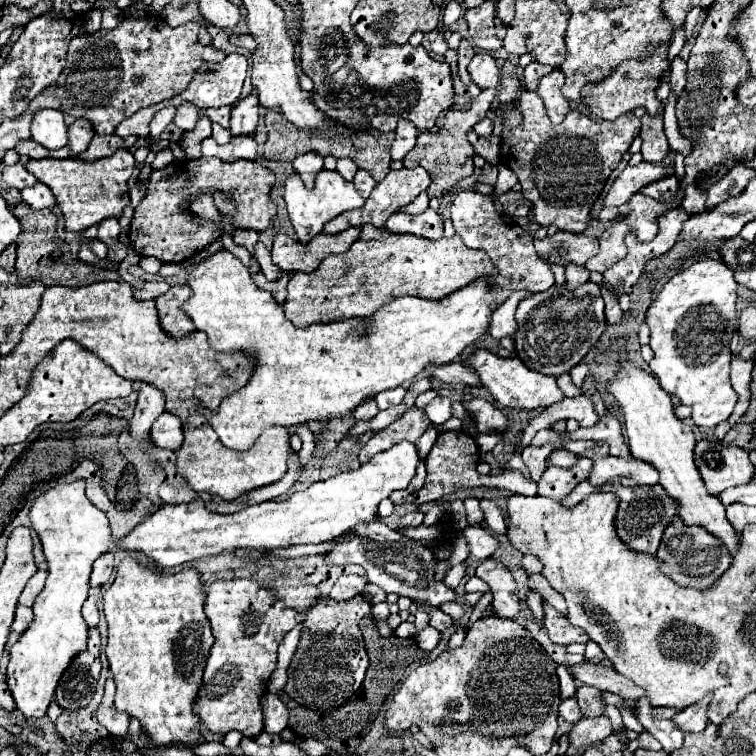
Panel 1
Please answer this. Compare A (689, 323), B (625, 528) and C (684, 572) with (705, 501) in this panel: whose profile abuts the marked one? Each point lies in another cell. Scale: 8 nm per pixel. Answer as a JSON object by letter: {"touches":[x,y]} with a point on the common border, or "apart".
{"A":{"touches":[659,383]},"B":{"touches":[672,498]},"C":{"touches":[712,535]}}

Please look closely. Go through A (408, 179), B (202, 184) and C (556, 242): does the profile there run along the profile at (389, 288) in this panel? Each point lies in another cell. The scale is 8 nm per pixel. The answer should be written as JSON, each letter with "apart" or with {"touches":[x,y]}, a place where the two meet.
{"A":{"touches":[374,225]},"B":{"touches":[245,228]},"C":"apart"}

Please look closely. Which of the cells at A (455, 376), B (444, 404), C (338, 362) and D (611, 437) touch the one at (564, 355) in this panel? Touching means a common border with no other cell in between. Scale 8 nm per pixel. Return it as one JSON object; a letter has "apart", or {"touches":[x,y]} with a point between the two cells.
{"A":"apart","B":"apart","C":{"touches":[543,290]},"D":"apart"}

